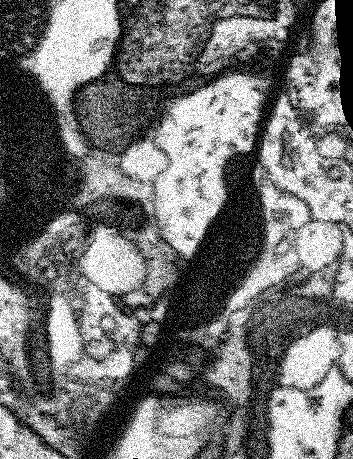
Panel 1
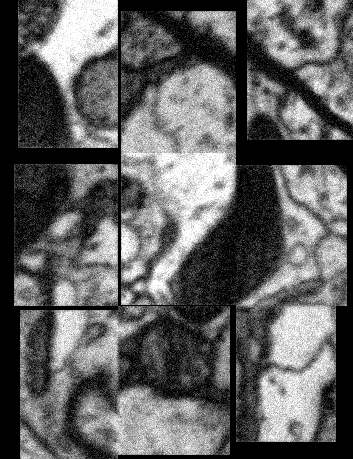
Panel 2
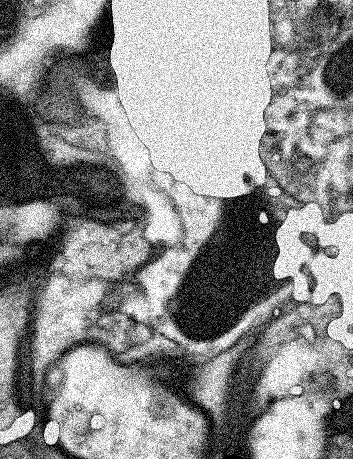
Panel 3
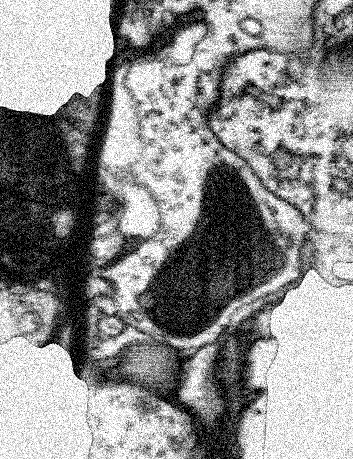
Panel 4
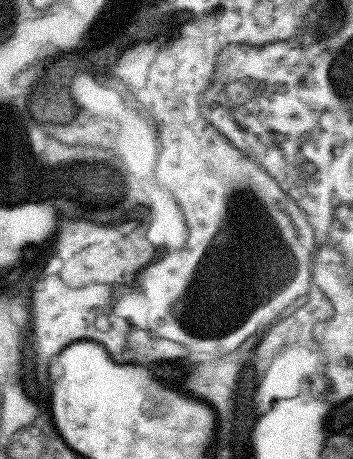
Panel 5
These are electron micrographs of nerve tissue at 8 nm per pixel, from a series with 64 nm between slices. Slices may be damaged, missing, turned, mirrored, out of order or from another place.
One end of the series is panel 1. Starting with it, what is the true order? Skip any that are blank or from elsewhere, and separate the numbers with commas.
1, 2, 4, 3, 5

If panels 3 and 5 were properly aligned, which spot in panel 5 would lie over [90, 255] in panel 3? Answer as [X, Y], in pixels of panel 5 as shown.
[88, 257]

